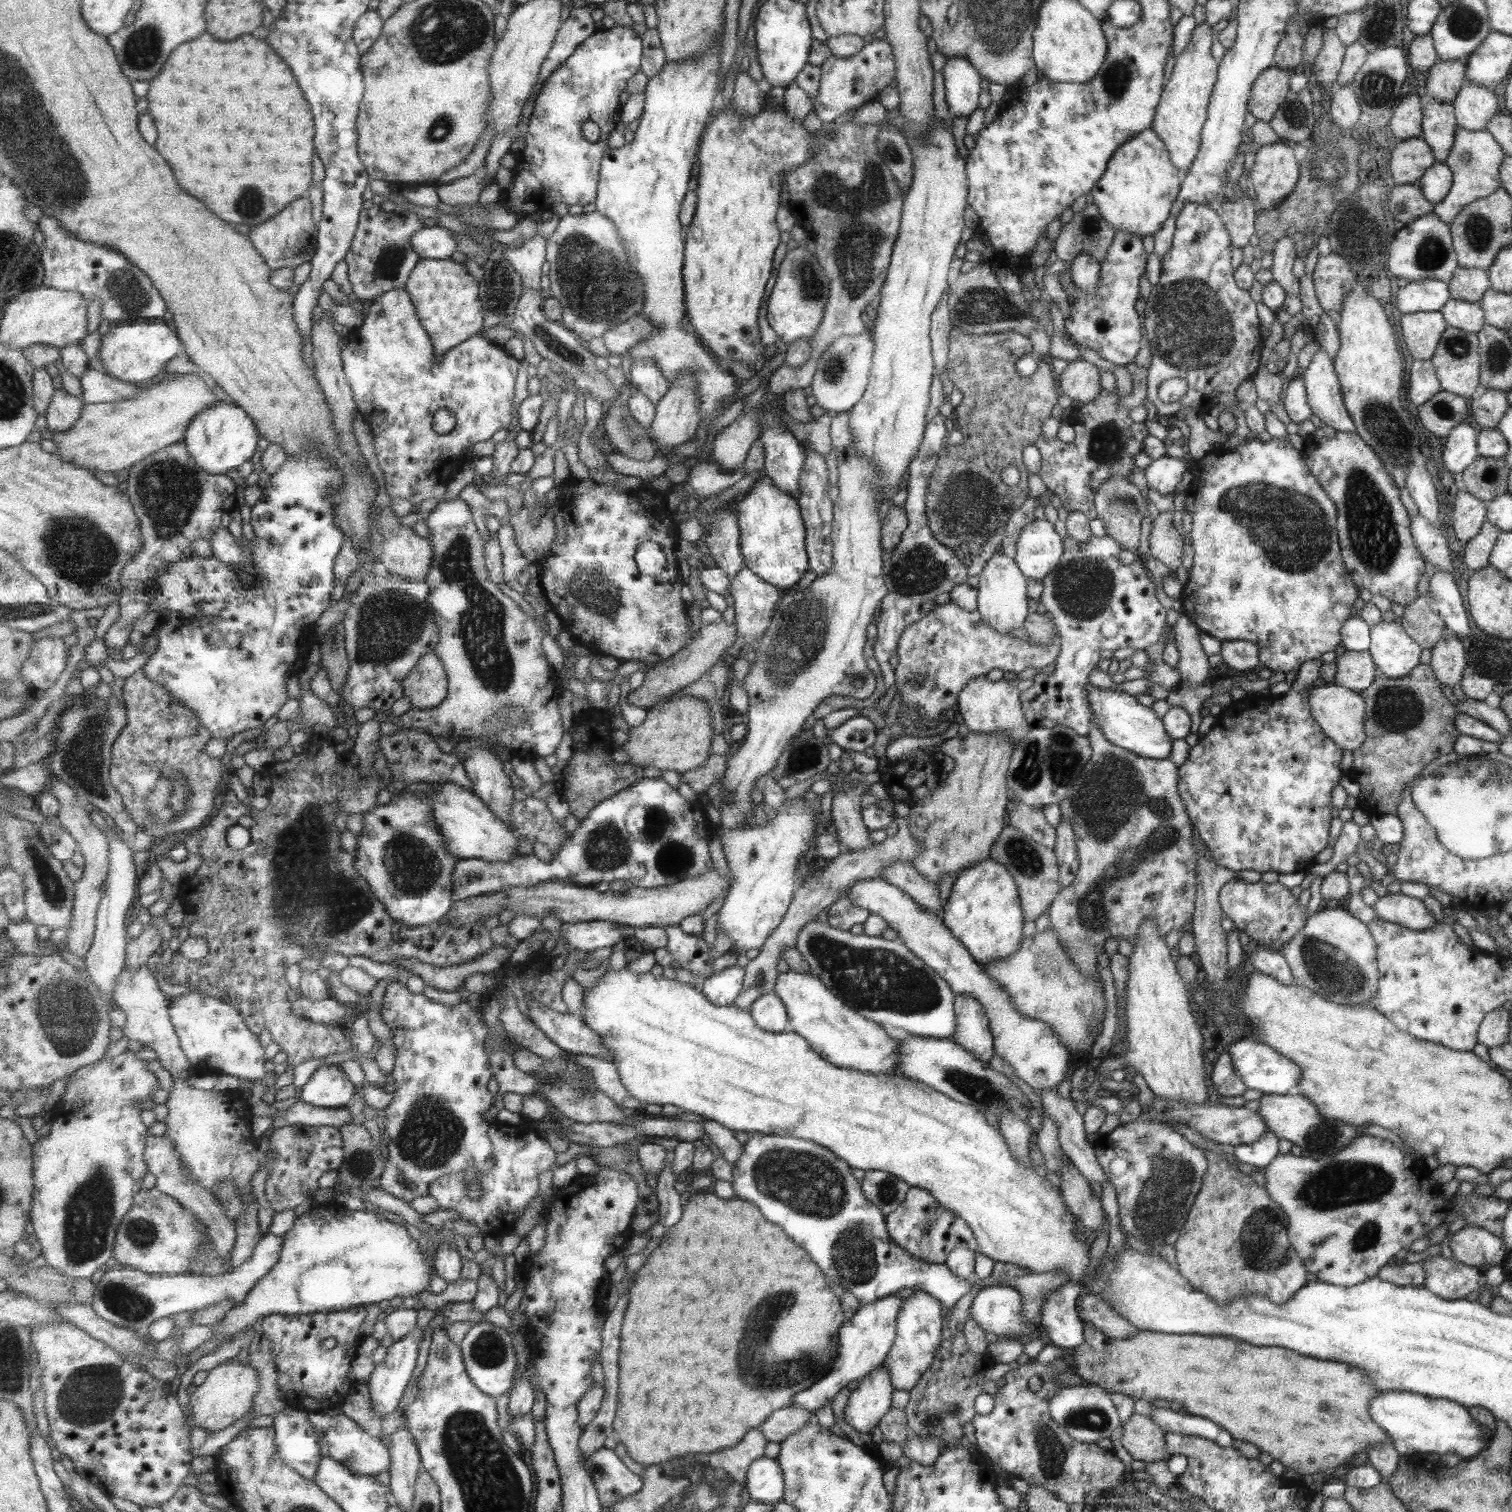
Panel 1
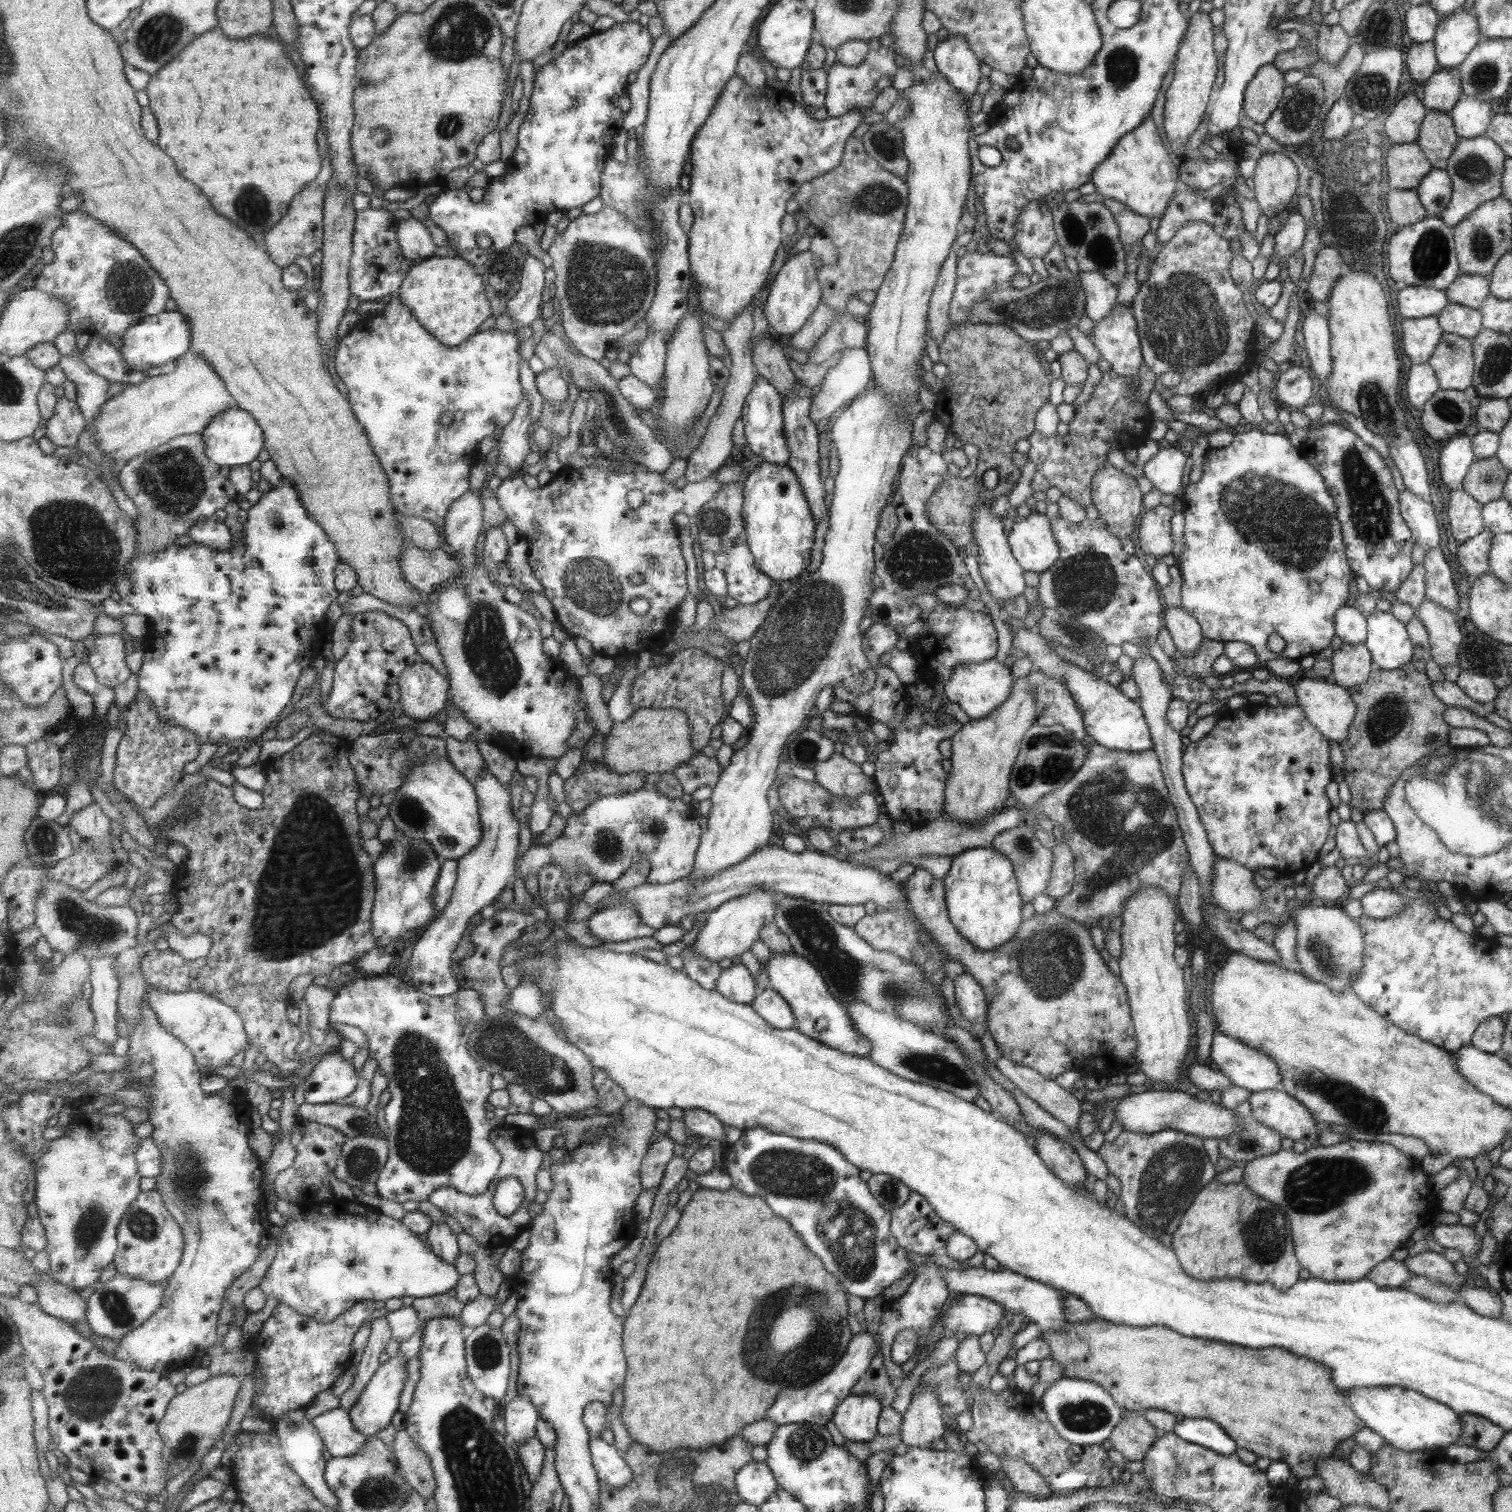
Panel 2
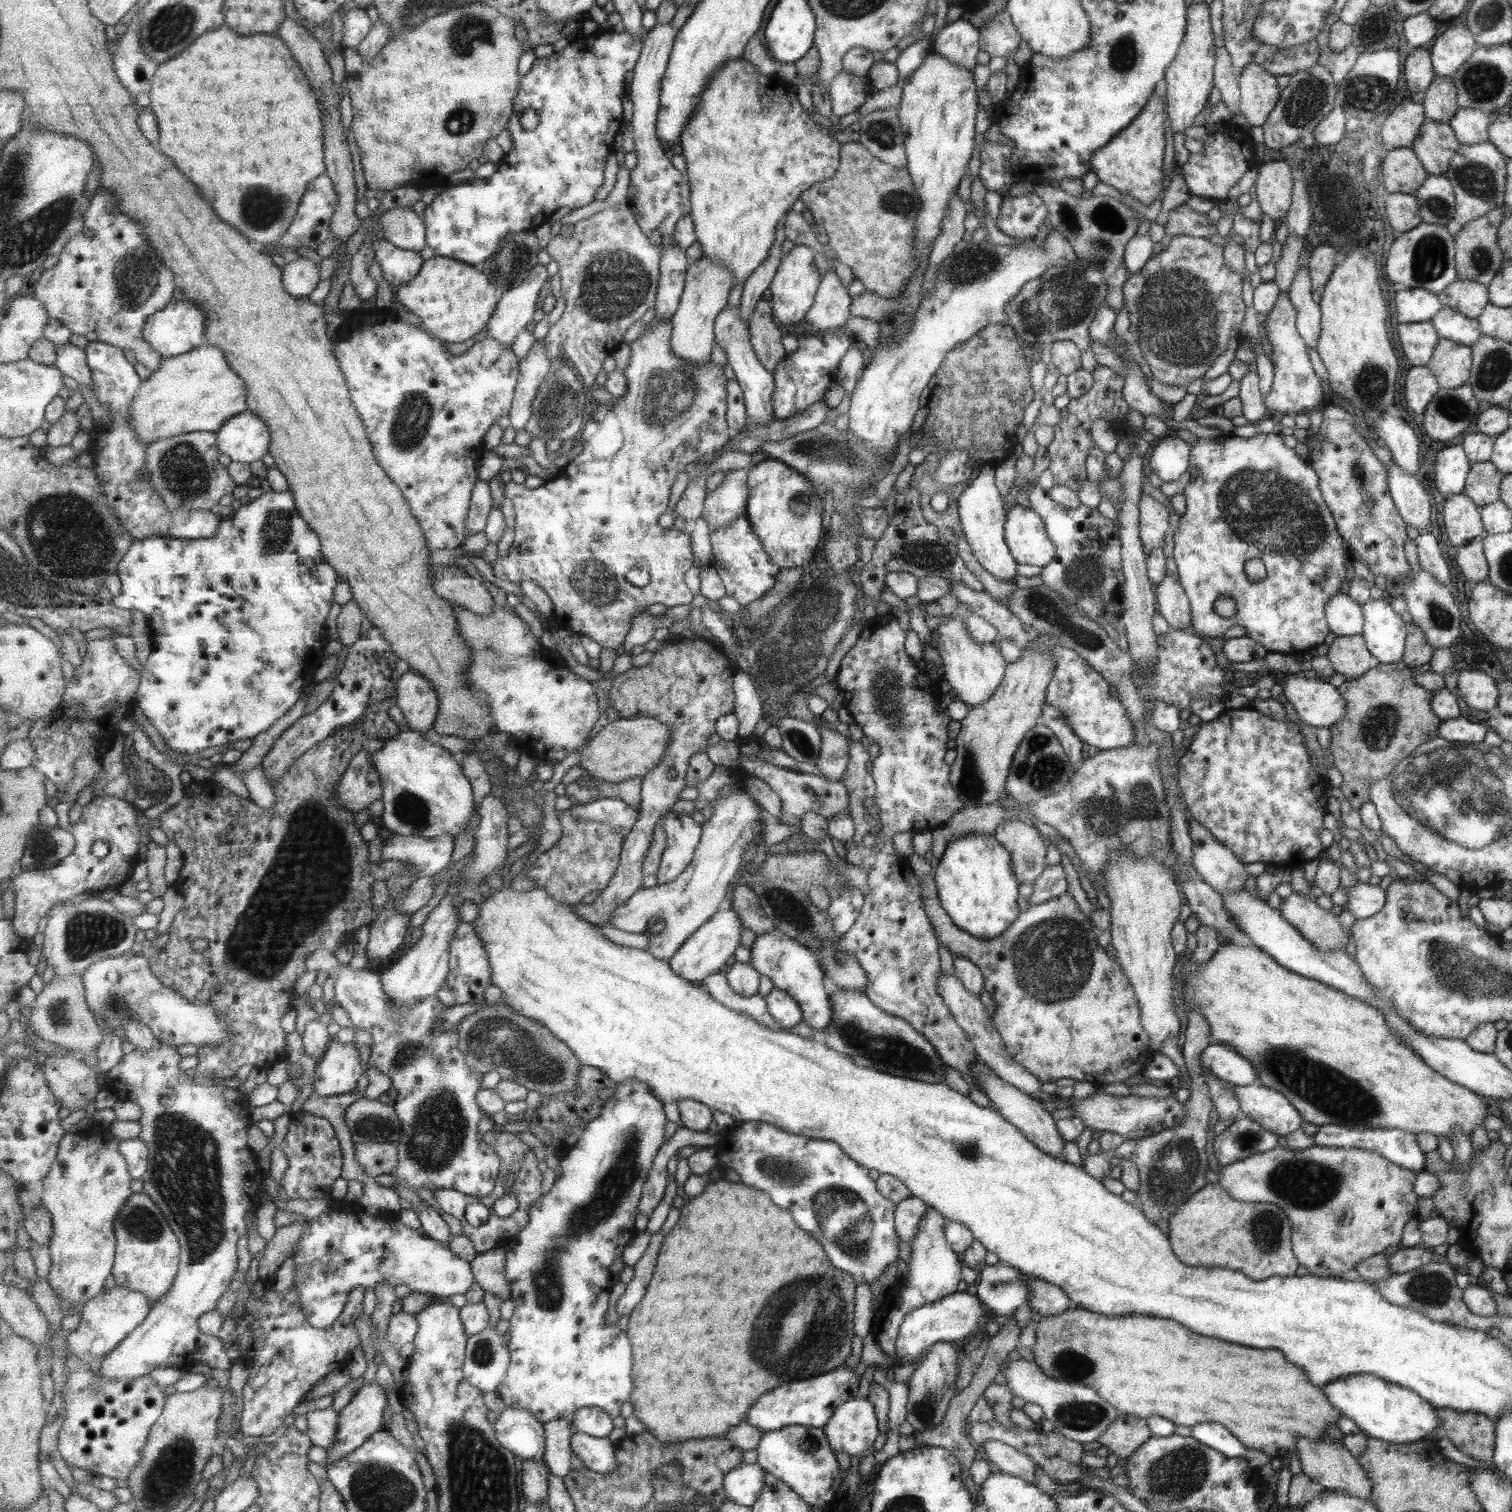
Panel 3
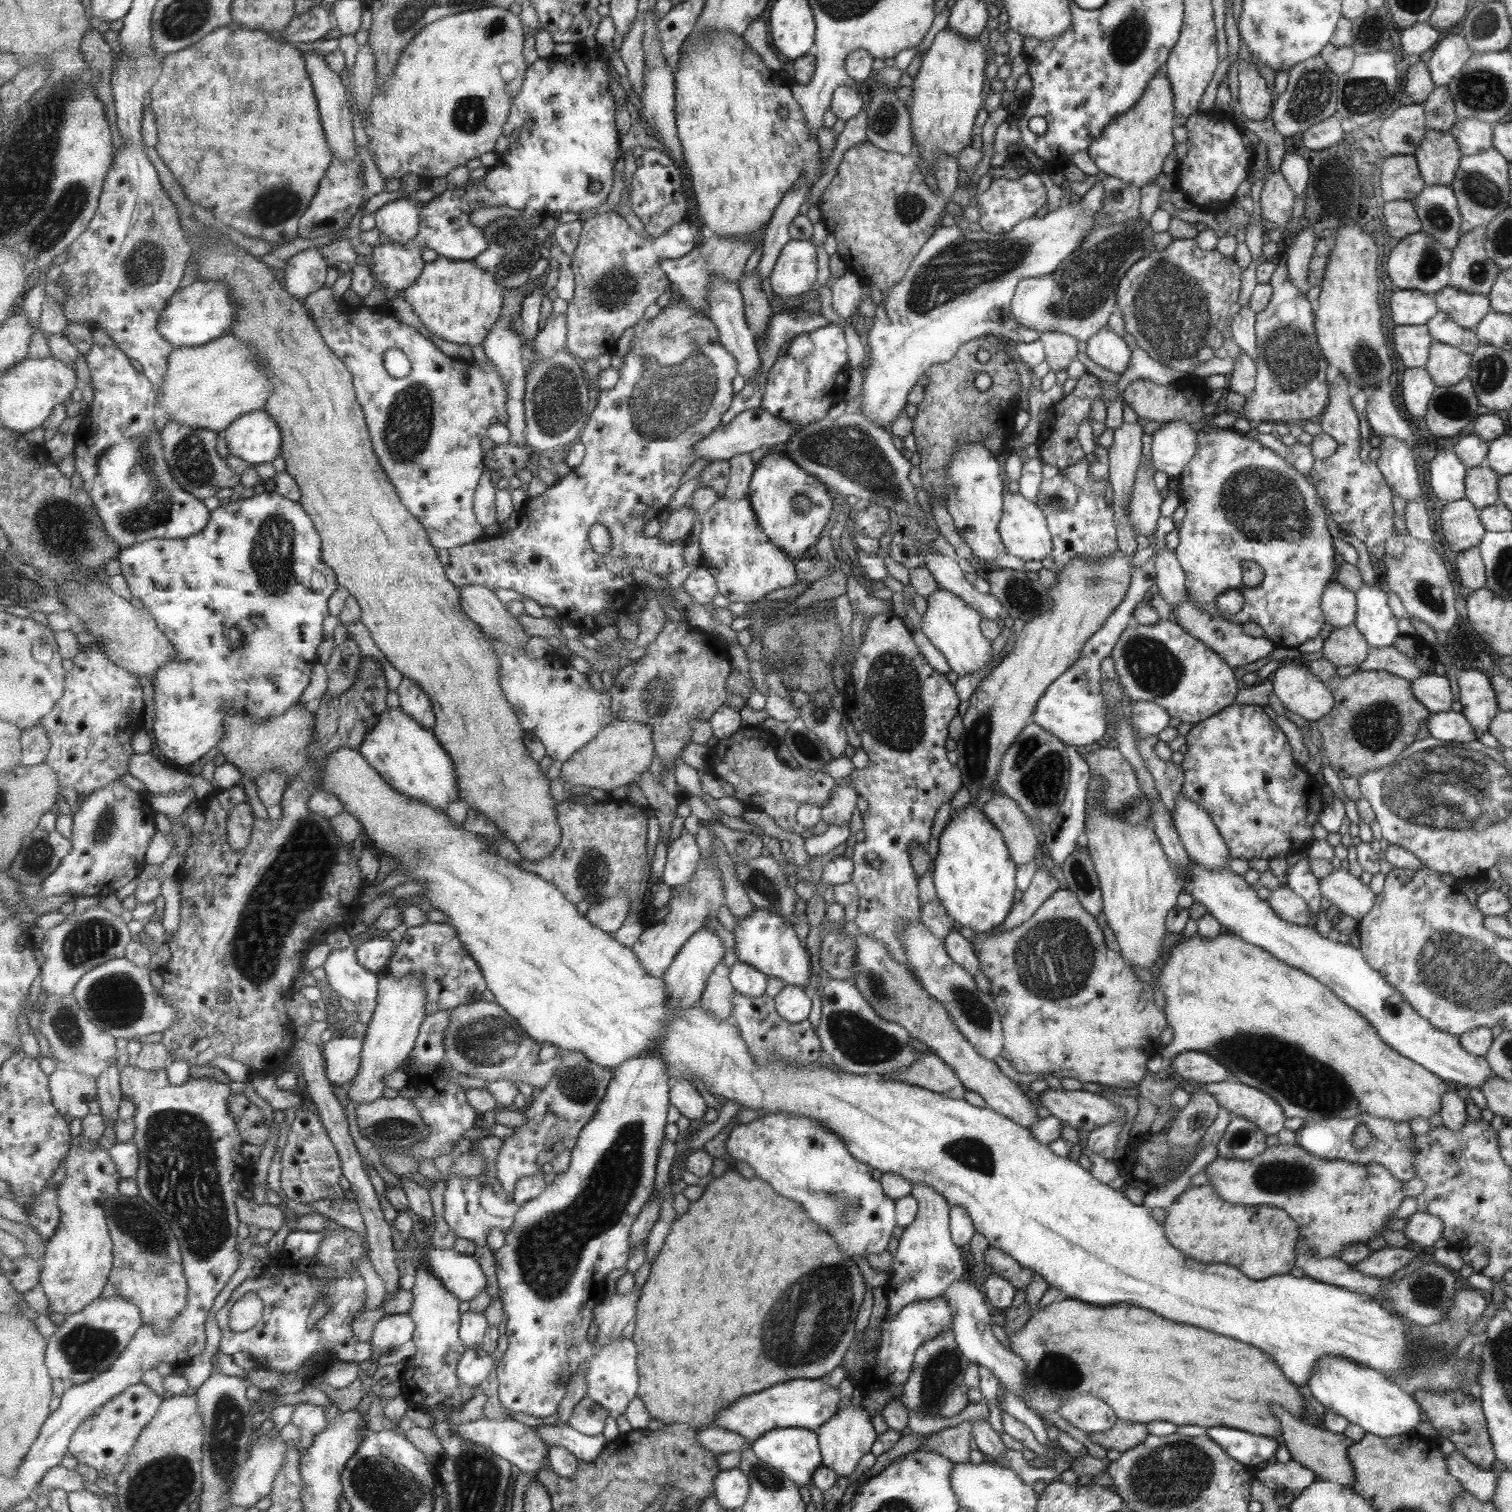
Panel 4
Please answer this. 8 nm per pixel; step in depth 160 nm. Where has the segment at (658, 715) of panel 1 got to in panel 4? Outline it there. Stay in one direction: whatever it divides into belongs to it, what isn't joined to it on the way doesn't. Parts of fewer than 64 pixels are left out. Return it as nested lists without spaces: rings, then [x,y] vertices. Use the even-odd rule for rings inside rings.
[[[616,719],[584,746],[566,763],[560,765],[561,777],[571,786],[588,786],[611,792],[615,788],[631,785],[649,770],[655,758],[656,744],[652,726],[637,721]]]

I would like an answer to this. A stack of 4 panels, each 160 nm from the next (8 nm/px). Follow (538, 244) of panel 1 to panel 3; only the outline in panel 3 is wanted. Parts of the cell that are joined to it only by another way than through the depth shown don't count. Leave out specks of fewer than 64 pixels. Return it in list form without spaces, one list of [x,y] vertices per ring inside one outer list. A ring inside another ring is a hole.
[[[540,261],[519,286],[511,288],[501,296],[498,309],[488,322],[487,336],[513,350],[516,341],[525,336],[525,326],[537,312],[539,294],[547,280],[549,272],[546,261]]]

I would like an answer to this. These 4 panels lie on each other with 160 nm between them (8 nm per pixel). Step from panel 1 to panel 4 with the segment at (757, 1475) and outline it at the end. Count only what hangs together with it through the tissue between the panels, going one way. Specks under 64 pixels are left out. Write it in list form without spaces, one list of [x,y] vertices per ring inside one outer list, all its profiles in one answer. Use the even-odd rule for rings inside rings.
[[[739,1468],[725,1469],[714,1478],[716,1497],[727,1510],[740,1511],[749,1494],[749,1479]]]

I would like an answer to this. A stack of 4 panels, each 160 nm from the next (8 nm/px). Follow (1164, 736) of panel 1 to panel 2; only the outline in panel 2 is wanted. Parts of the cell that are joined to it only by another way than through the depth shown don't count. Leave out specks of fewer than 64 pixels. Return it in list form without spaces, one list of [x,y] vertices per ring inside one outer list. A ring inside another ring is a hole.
[[[1012,627],[1010,634],[1011,647],[1024,652],[1027,660],[1030,660],[1033,667],[1040,670],[1044,676],[1054,678],[1055,681],[1060,680],[1065,685],[1070,692],[1076,711],[1081,714],[1085,732],[1092,742],[1119,751],[1142,752],[1143,749],[1150,748],[1152,745],[1150,734],[1142,715],[1141,706],[1136,701],[1129,700],[1118,687],[1109,685],[1096,673],[1086,672],[1063,660],[1053,649],[1049,648],[1049,644],[1036,629]]]

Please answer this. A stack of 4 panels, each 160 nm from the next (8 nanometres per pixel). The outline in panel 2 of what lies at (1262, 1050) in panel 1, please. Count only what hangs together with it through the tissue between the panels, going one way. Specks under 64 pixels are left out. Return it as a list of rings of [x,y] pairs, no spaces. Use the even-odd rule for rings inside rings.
[[[1216,1028],[1212,1034],[1210,1053],[1208,1054],[1211,1062],[1217,1066],[1217,1071],[1221,1071],[1230,1081],[1239,1088],[1249,1092],[1259,1092],[1262,1090],[1278,1088],[1281,1082],[1281,1073],[1278,1065],[1261,1051],[1249,1047],[1246,1043],[1241,1043],[1238,1039],[1231,1038],[1229,1035],[1221,1034]]]

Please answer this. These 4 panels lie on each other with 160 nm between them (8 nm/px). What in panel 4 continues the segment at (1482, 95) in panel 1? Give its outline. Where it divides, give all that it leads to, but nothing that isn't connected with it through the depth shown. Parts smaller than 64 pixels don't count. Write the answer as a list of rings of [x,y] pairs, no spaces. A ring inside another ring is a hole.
[[[1459,118],[1448,133],[1454,135],[1462,156],[1489,150],[1493,145],[1493,127],[1477,118]]]

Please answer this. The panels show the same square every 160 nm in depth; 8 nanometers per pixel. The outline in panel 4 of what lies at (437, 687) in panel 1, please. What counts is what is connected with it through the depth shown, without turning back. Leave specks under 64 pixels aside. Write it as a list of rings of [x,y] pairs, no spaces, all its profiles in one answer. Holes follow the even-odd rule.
[[[403,678],[396,692],[399,694],[400,707],[427,729],[436,725],[436,714],[431,697],[410,678]]]

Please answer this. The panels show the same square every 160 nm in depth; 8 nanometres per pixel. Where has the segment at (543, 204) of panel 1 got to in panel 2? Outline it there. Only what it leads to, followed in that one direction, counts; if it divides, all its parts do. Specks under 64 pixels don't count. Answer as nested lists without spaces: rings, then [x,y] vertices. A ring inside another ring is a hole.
[[[625,21],[622,24],[614,24],[610,29],[601,32],[595,32],[591,36],[582,38],[577,42],[574,42],[566,51],[563,51],[558,57],[551,59],[547,64],[538,68],[534,72],[533,78],[533,90],[532,95],[530,96],[530,109],[527,113],[525,122],[521,125],[520,133],[518,136],[518,147],[514,158],[511,158],[511,161],[504,165],[507,168],[507,172],[502,177],[488,178],[483,179],[482,185],[484,195],[482,199],[478,202],[475,202],[469,192],[466,191],[466,188],[461,189],[444,189],[440,192],[440,195],[434,200],[434,202],[429,206],[429,216],[434,221],[434,224],[440,227],[446,233],[448,238],[448,246],[450,254],[458,253],[458,256],[464,258],[467,262],[474,264],[476,267],[482,267],[489,260],[491,254],[505,250],[511,245],[517,243],[517,231],[524,226],[541,227],[545,224],[547,216],[551,212],[565,212],[571,210],[571,208],[579,208],[589,204],[593,198],[599,197],[602,193],[602,178],[603,173],[606,169],[606,161],[608,160],[609,154],[612,153],[612,148],[614,147],[614,141],[624,131],[624,123],[626,120],[626,113],[615,104],[615,98],[619,96],[628,94],[629,74],[631,72],[638,72],[642,69],[643,65],[647,64],[647,61],[650,59],[650,54],[652,53],[654,47],[654,38],[651,36],[648,26],[641,26],[639,22]],[[479,236],[488,236],[492,242],[490,247],[481,248],[479,246]]]

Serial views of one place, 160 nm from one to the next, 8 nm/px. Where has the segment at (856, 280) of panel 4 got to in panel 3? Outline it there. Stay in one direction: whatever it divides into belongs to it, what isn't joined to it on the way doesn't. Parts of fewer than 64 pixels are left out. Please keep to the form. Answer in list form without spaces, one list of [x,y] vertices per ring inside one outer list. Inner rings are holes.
[[[828,268],[819,283],[815,302],[806,312],[804,324],[810,332],[823,332],[829,330],[844,330],[847,317],[850,316],[850,302],[852,298],[847,295],[847,287]]]

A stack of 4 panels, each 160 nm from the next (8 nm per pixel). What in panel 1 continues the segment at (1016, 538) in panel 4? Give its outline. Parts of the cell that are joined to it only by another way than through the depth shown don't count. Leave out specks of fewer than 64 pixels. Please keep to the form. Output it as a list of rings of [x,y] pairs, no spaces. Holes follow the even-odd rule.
[[[1033,519],[1021,527],[1013,559],[1024,576],[1041,581],[1061,558],[1061,538],[1048,521]]]

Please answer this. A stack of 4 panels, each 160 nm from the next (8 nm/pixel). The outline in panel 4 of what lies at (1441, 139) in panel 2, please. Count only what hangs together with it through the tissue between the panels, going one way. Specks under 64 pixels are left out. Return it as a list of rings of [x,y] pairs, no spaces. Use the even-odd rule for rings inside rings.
[[[1426,130],[1426,137],[1413,155],[1423,170],[1425,186],[1450,186],[1462,159],[1461,149],[1448,131]]]

